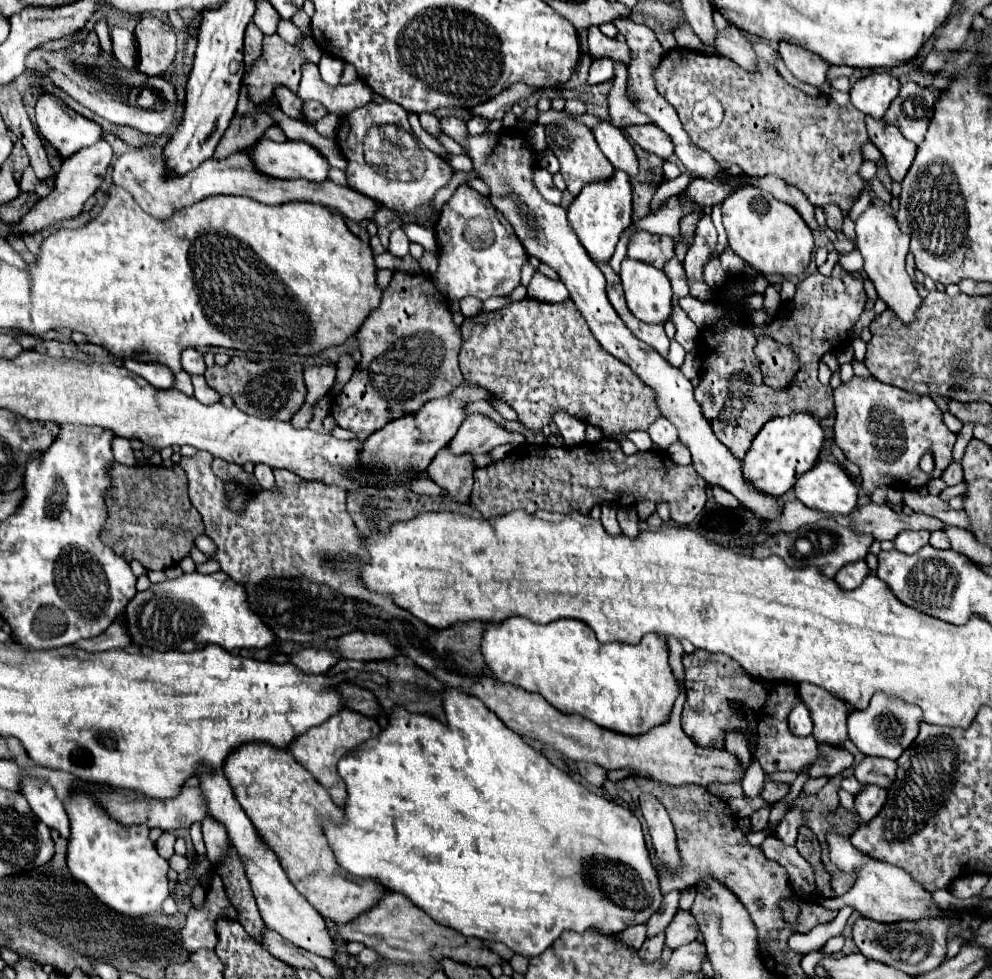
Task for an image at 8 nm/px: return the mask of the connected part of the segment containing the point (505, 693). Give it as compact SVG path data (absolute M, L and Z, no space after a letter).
M667 637L669 646L669 663L674 675L681 684L680 693L674 703L671 720L651 728L647 734L641 736L627 736L619 734L607 728L597 726L595 722L579 716L579 714L563 714L555 710L543 696L525 692L511 684L499 684L491 676L483 676L475 688L471 688L471 696L477 696L485 702L491 712L495 712L513 732L525 734L527 738L535 738L543 744L549 744L563 756L571 760L583 760L603 766L605 770L619 770L627 768L637 774L643 774L647 778L659 780L669 786L679 784L697 784L707 786L711 782L739 782L743 778L741 766L733 754L727 750L715 750L715 748L703 748L697 746L681 728L681 714L686 701L686 689L684 685L684 667L682 655L684 654L681 643L673 637Z

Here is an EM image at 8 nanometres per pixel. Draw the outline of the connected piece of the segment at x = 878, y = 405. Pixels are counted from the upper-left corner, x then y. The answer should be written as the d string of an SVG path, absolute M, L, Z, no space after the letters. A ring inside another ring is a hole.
M853 376L849 382L843 382L835 390L835 444L843 450L847 460L857 464L861 468L861 478L863 478L863 490L865 494L871 494L877 486L887 484L887 486L923 486L931 478L939 478L949 462L953 460L953 444L955 444L955 434L945 426L943 422L943 410L933 402L931 396L915 396L913 392L903 392L901 388L883 384L875 380L873 376L861 378ZM925 452L933 454L935 460L935 470L931 474L923 472L919 468L919 460Z

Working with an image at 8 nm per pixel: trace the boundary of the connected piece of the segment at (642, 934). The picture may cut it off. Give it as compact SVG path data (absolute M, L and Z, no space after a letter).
M639 924L639 926L631 926L631 928L627 928L625 932L621 932L621 940L625 942L625 944L629 944L631 948L639 948L643 942L645 942L645 938L647 938L647 930L645 930L645 924Z

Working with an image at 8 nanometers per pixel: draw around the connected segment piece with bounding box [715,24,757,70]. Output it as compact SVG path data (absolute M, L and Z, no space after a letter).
M727 24L727 28L723 28L723 34L717 34L715 48L717 48L719 54L737 62L741 68L745 68L745 70L755 68L757 54L753 52L751 42L733 24Z

